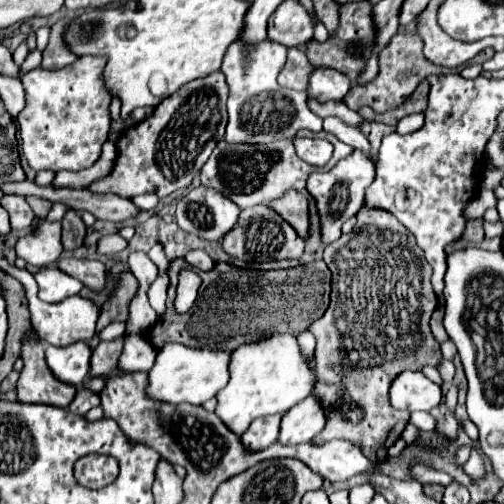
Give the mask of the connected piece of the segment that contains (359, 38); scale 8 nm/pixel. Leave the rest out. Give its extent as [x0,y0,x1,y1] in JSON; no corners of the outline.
[306,1,374,81]

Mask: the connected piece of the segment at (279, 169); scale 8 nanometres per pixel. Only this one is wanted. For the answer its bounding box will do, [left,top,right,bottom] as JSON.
[200,139,314,209]

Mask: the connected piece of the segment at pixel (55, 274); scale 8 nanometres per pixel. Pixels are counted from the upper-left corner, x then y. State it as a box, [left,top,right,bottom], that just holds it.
[34,267,82,303]

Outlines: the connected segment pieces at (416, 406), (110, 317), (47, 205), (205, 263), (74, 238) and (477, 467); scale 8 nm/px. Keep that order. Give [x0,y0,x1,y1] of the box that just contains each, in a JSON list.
[[390,371,442,411],[96,273,138,331],[26,197,52,217],[184,249,214,271],[62,209,86,251],[464,451,484,479]]

